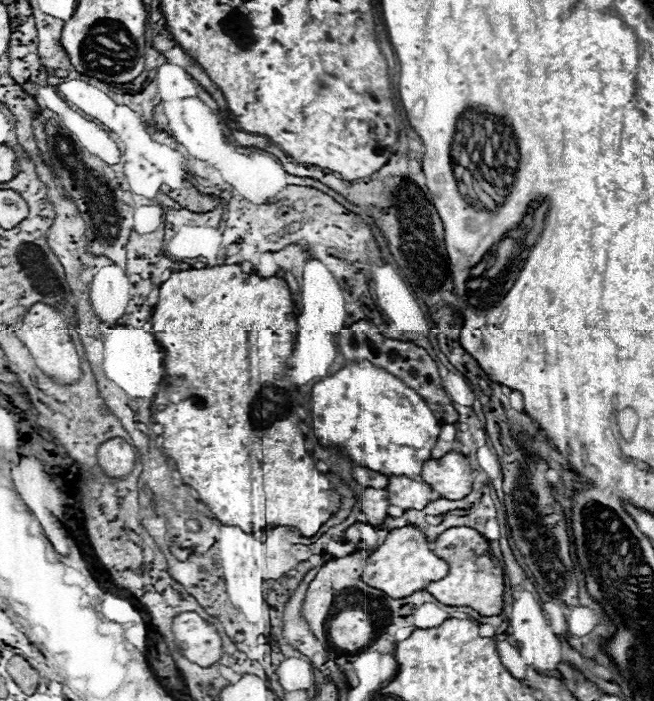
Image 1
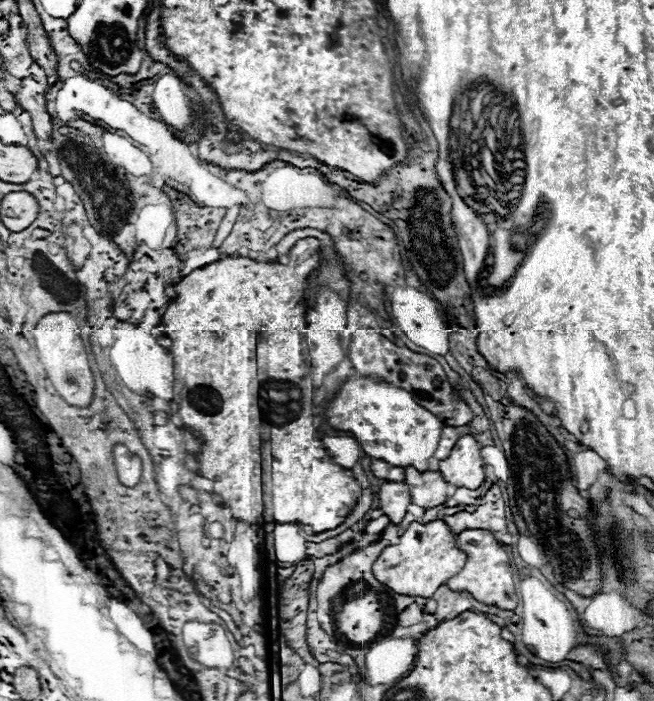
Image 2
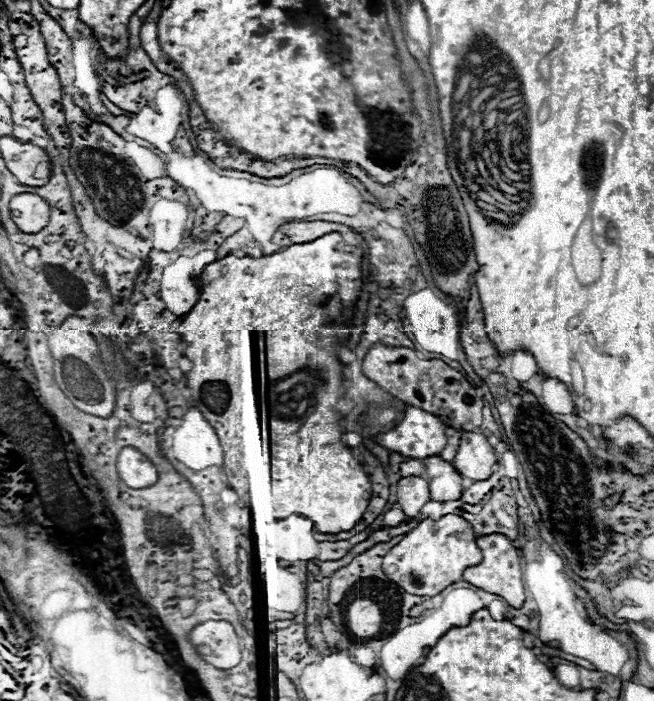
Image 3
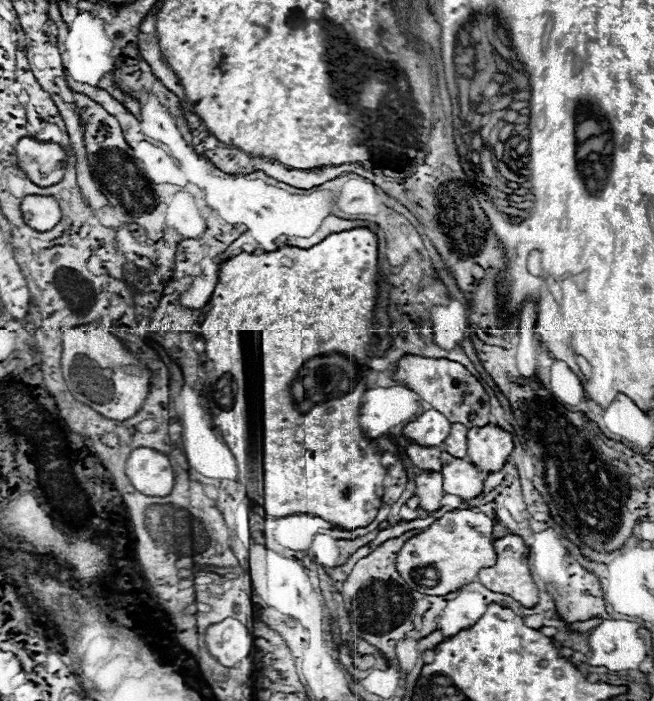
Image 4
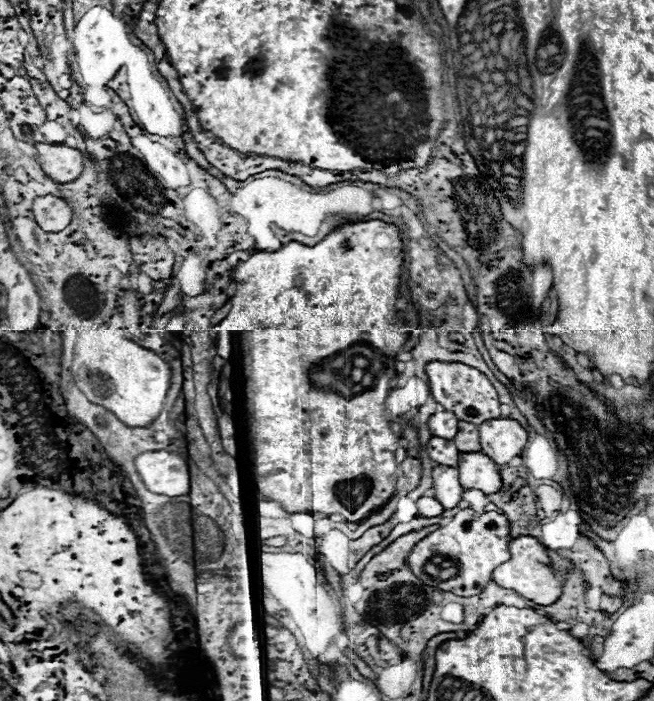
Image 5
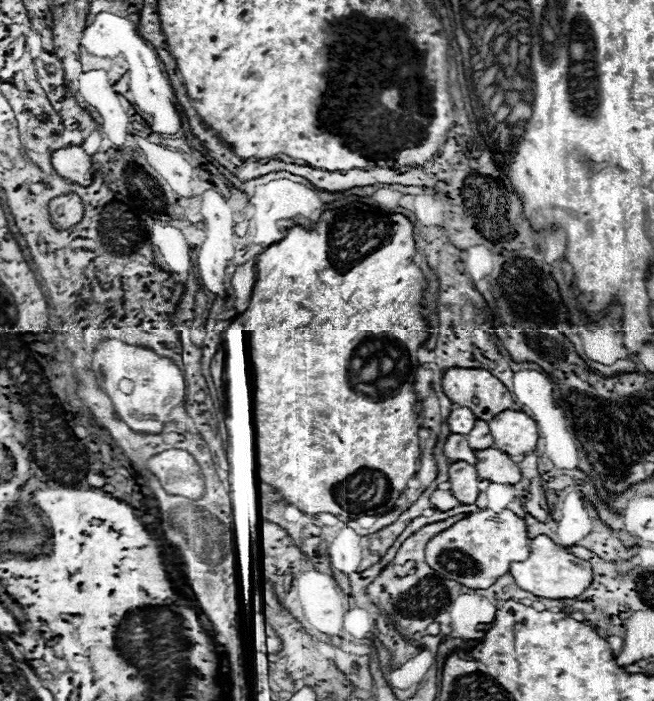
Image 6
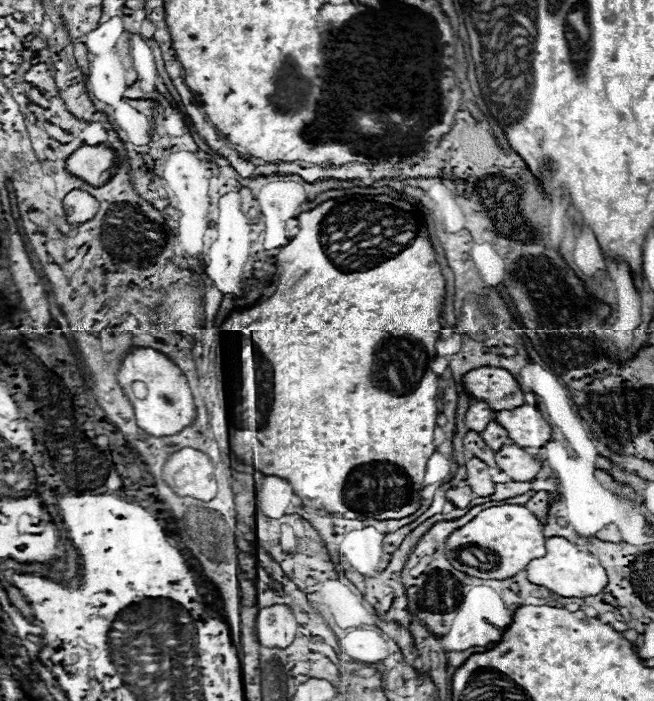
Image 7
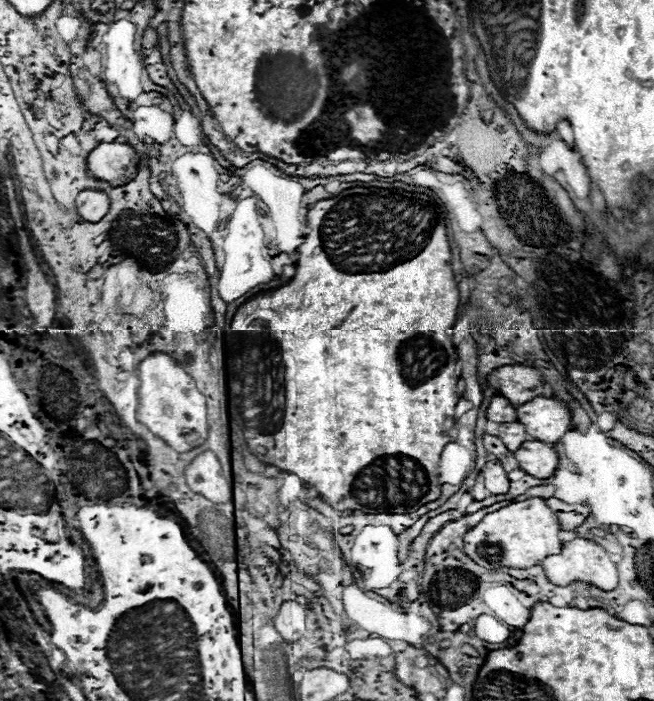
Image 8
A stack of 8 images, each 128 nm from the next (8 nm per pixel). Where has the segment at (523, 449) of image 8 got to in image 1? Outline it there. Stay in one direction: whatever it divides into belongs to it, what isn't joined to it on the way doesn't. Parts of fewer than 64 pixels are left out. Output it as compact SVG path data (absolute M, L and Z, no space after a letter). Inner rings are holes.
M392 476L386 490L388 502L402 510L422 510L434 500L432 490L424 482L414 482L406 476Z

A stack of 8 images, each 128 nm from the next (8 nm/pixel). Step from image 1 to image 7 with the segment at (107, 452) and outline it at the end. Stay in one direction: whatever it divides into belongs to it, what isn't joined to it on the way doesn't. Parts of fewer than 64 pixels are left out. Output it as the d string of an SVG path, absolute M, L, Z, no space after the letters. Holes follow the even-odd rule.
M182 448L168 456L162 468L162 480L178 494L196 500L212 500L216 494L214 468L208 456L194 448Z

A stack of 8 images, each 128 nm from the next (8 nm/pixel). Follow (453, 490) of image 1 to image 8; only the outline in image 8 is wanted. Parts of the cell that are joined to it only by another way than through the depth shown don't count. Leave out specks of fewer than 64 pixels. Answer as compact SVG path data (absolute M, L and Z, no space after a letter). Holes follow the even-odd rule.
M536 396L534 400L516 408L516 422L520 422L526 434L540 442L558 442L570 428L570 414L564 402L554 398Z

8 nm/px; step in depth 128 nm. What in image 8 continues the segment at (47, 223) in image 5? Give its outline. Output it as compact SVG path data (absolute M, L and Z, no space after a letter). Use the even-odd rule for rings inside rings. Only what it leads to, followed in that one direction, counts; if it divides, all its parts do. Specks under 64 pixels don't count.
M82 190L76 196L76 202L74 204L76 204L78 216L82 220L86 220L86 222L98 222L108 212L110 200L100 190Z

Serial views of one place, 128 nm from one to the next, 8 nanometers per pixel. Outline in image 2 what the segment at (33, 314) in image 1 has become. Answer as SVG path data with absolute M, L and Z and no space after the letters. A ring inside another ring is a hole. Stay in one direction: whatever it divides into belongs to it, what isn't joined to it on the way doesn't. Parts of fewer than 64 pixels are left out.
M48 312L44 318L40 318L36 328L32 330L32 338L38 350L38 358L58 394L66 402L76 406L90 404L94 392L94 378L88 366L88 354L82 344L78 322L68 312Z

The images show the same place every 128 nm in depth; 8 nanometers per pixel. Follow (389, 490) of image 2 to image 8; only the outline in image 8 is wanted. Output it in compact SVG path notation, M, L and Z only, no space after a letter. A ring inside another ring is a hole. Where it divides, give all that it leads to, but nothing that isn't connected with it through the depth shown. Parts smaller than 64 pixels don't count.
M490 460L486 462L486 466L480 470L482 478L484 478L484 486L490 494L506 494L508 492L508 478L506 478L506 472L502 470L502 466L496 462L496 460Z

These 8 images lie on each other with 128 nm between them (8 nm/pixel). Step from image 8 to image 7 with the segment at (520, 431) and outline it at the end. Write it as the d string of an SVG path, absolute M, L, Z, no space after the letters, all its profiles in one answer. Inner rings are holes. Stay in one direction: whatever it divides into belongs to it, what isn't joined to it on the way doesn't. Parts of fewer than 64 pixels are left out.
M490 422L490 424L484 428L484 432L480 432L480 436L482 436L484 444L488 444L488 448L492 448L492 450L502 448L504 444L510 444L508 434L506 434L504 428L500 428L500 424L496 424L496 422Z

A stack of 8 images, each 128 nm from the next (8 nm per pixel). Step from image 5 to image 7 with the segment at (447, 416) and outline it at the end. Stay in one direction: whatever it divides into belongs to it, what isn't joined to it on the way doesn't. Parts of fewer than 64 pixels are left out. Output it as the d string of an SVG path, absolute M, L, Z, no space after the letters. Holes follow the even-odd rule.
M478 402L478 404L472 404L468 410L466 410L466 428L468 430L474 430L474 432L482 432L486 428L486 424L492 420L492 410L488 408L486 402Z

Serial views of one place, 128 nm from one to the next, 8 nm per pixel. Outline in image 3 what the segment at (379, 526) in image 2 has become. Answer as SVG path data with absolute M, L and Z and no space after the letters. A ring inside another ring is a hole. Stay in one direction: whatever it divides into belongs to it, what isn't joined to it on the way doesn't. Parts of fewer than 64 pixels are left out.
M391 509L383 514L383 521L388 527L394 527L404 522L406 517L400 509Z

